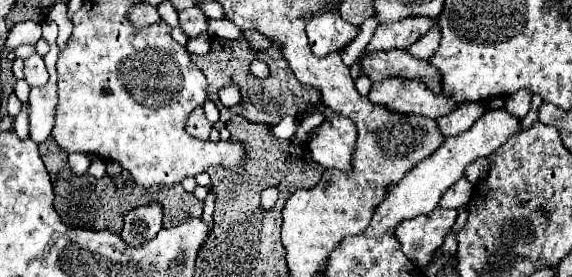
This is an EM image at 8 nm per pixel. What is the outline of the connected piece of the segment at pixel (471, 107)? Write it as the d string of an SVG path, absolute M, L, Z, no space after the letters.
M463 102L451 114L437 118L437 124L439 124L439 130L443 132L443 136L455 136L455 134L469 130L473 126L473 122L479 120L485 112L487 112L487 108L479 102Z

